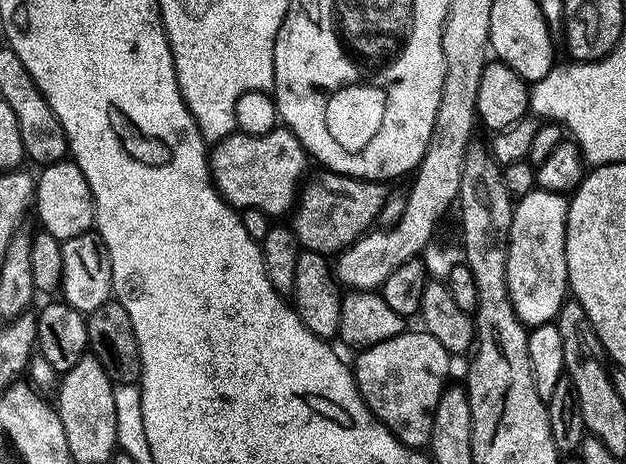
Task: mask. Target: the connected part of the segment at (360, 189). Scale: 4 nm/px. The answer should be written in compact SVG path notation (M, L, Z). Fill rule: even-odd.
M321 173L321 176L311 183L304 188L292 212L291 226L297 235L298 244L306 252L326 257L340 255L374 230L378 226L391 192L385 183L347 179L344 175L332 173Z

